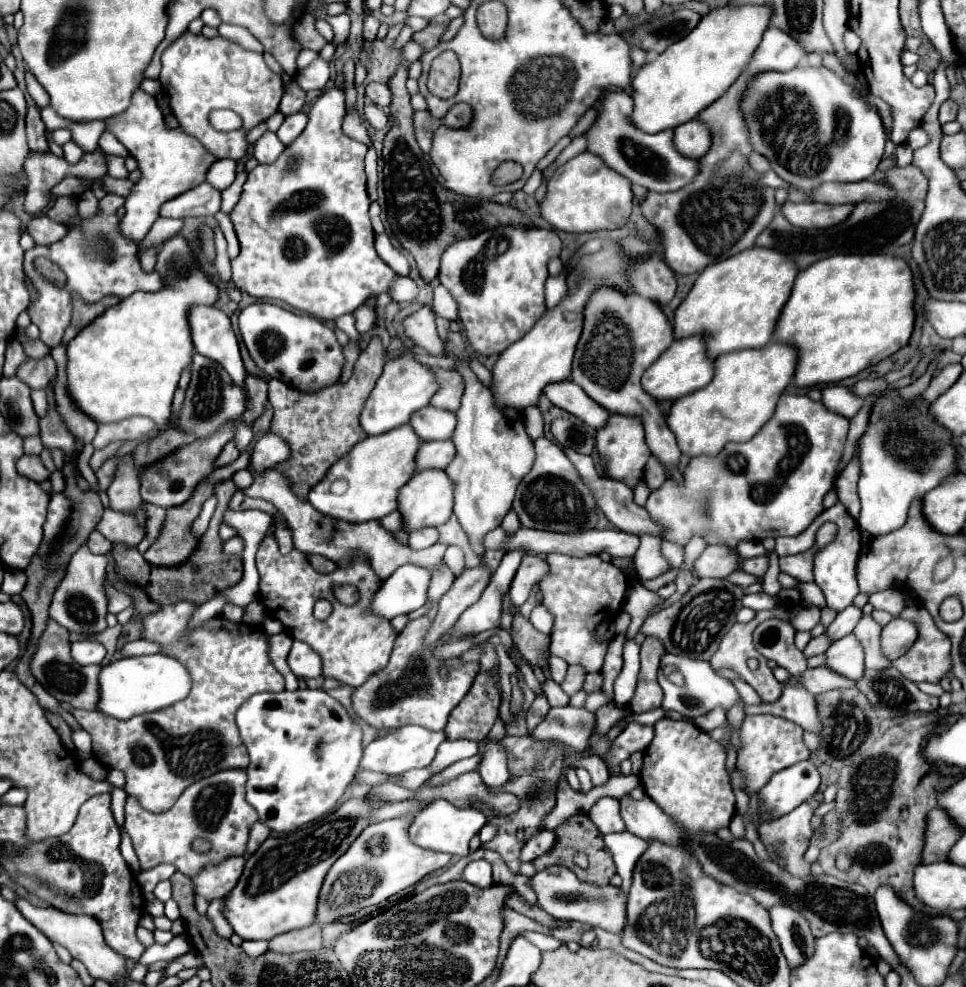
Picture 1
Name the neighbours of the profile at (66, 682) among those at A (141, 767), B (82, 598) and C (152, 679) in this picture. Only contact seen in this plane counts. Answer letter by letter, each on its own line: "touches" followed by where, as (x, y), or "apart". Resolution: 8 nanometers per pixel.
A: touches (84, 709)
B: touches (60, 624)
C: touches (97, 686)

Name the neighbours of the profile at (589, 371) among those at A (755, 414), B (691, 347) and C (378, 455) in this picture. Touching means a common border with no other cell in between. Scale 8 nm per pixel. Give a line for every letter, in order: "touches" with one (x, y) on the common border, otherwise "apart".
A: touches (672, 433)
B: touches (646, 370)
C: apart

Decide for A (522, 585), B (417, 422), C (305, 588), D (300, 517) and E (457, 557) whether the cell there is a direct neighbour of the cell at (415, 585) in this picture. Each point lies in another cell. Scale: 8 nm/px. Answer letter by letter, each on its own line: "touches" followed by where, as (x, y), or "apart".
A: apart
B: apart
C: touches (369, 603)
D: touches (414, 565)
E: apart

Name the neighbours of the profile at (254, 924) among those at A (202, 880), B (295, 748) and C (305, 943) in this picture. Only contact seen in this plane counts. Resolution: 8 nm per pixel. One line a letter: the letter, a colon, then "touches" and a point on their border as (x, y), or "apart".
A: touches (237, 879)
B: touches (310, 822)
C: touches (290, 930)

